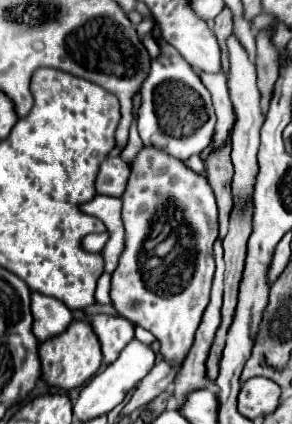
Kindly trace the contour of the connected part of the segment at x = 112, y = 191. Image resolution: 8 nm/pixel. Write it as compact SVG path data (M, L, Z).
M108 158L102 162L98 178L96 178L96 192L106 196L122 196L130 178L130 168L120 158Z

